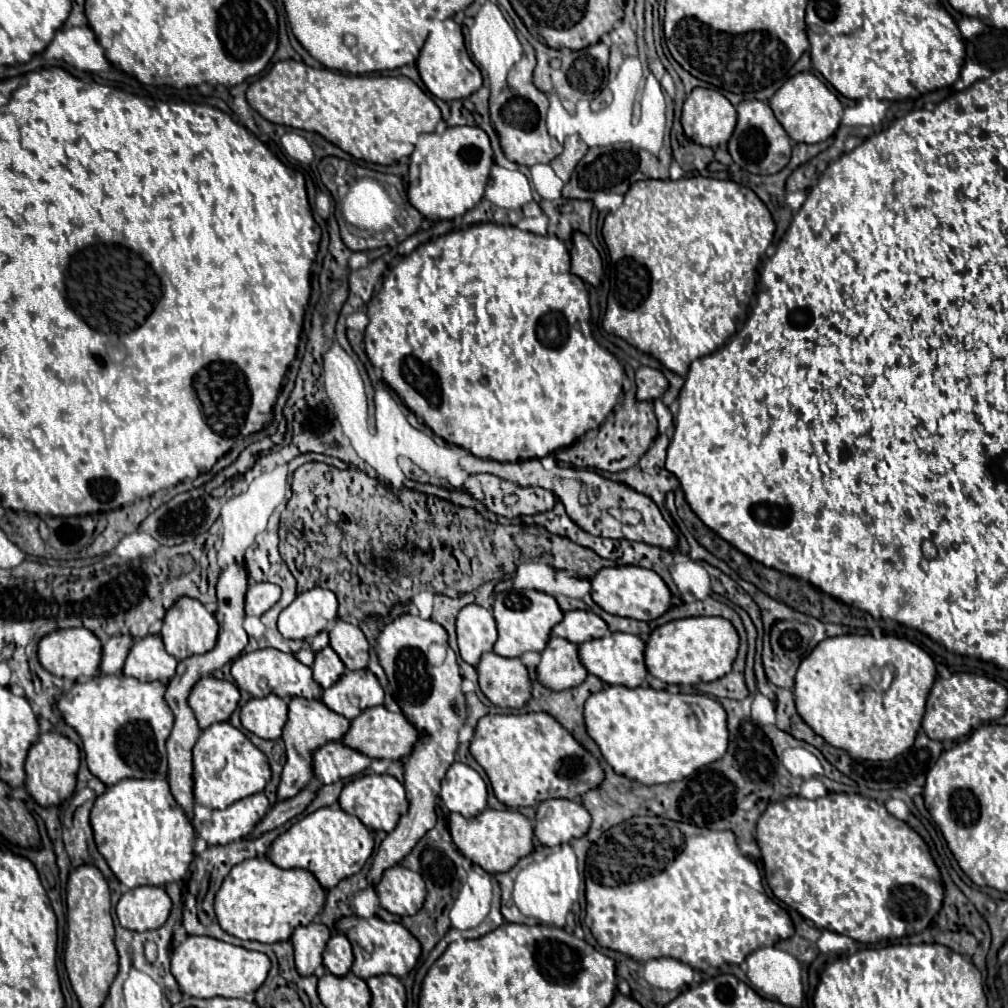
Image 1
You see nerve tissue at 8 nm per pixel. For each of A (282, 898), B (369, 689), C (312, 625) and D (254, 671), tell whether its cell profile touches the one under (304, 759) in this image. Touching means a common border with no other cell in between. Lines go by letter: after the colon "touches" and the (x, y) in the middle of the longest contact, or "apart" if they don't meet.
A: apart
B: touches (334, 711)
C: apart
D: touches (305, 698)

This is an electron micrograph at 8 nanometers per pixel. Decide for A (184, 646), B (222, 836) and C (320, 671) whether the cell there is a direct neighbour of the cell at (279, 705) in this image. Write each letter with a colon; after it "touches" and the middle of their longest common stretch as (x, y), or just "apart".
A: apart
B: apart
C: apart

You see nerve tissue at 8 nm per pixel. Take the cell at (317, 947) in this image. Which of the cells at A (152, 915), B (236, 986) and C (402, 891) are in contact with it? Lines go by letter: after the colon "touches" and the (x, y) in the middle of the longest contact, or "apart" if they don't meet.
A: apart
B: apart
C: apart

